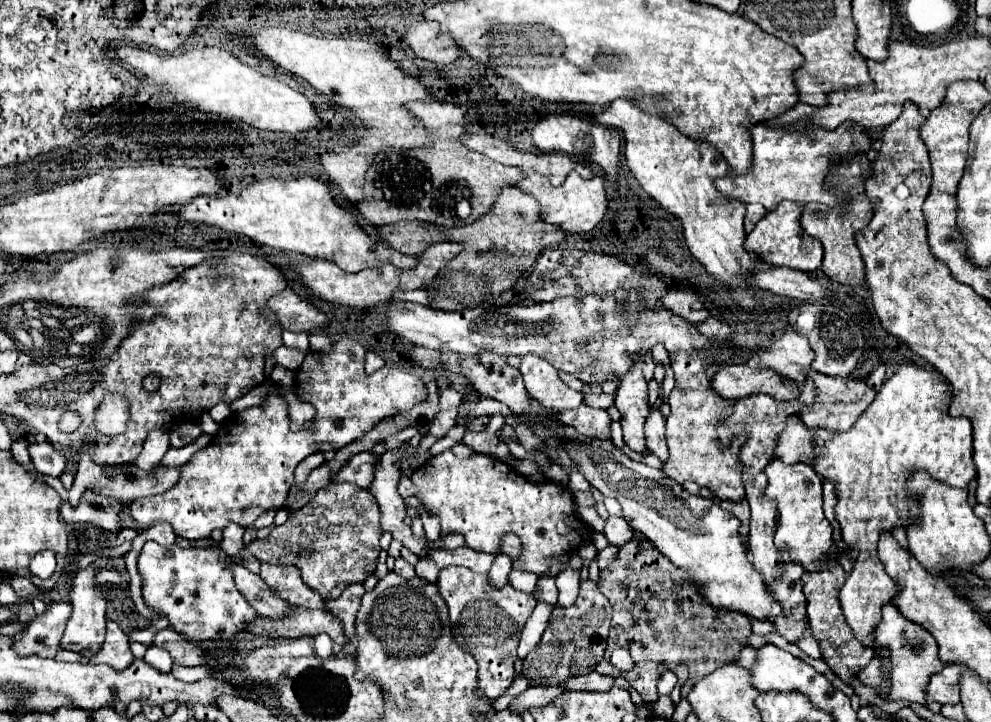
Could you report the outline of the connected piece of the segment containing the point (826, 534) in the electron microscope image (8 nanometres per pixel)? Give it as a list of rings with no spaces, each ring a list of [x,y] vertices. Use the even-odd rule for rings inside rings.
[[[771,460],[765,468],[769,478],[769,486],[765,496],[777,502],[777,532],[775,532],[775,546],[787,550],[791,562],[809,570],[811,562],[817,562],[821,554],[833,556],[837,550],[831,540],[831,524],[823,516],[823,498],[821,498],[821,478],[813,468],[807,464],[783,464],[779,460]]]

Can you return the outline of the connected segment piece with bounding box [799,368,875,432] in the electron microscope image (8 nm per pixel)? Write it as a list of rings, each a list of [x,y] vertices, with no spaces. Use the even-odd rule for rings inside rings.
[[[803,368],[803,372],[809,380],[815,382],[813,408],[803,406],[799,412],[799,418],[803,420],[803,424],[807,428],[835,428],[837,432],[847,430],[847,428],[851,428],[851,424],[855,424],[855,420],[861,416],[861,412],[867,408],[867,404],[871,404],[871,400],[875,398],[875,390],[869,388],[863,380],[855,382],[855,384],[843,384],[843,378],[823,376],[811,368]]]

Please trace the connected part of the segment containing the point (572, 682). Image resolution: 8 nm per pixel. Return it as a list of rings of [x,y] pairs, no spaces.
[[[589,672],[585,676],[571,676],[559,684],[563,690],[585,690],[585,692],[607,692],[613,686],[611,676],[599,672]]]

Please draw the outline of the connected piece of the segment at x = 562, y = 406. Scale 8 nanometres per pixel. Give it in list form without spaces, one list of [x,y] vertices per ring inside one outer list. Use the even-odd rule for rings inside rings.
[[[527,354],[521,358],[519,372],[523,374],[529,396],[539,400],[545,408],[559,412],[577,408],[583,402],[583,394],[569,388],[559,378],[559,372],[553,368],[553,364],[535,354]]]

